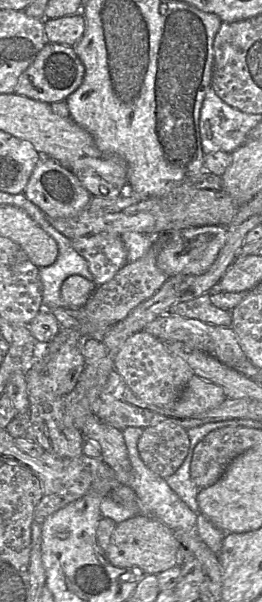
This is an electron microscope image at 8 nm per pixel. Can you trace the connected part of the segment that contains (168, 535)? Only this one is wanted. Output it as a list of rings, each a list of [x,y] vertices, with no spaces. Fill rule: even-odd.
[[[137,514],[115,524],[104,555],[114,567],[138,567],[145,575],[156,575],[177,565],[178,548],[179,543],[169,527],[155,517]]]

